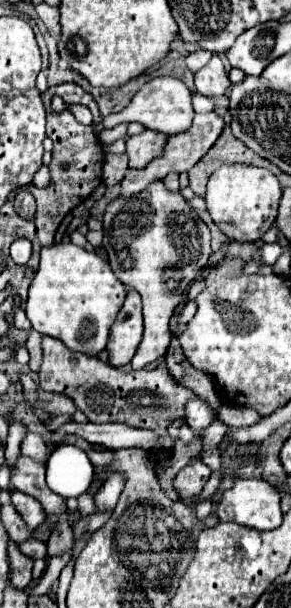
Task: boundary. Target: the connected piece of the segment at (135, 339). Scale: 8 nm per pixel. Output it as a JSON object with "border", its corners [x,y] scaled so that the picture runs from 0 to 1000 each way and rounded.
{"border":[[[443,475],[436,492],[381,535],[375,544],[375,597],[388,604],[423,604],[450,597],[491,554],[491,521],[485,521],[485,488],[471,479]]]}

